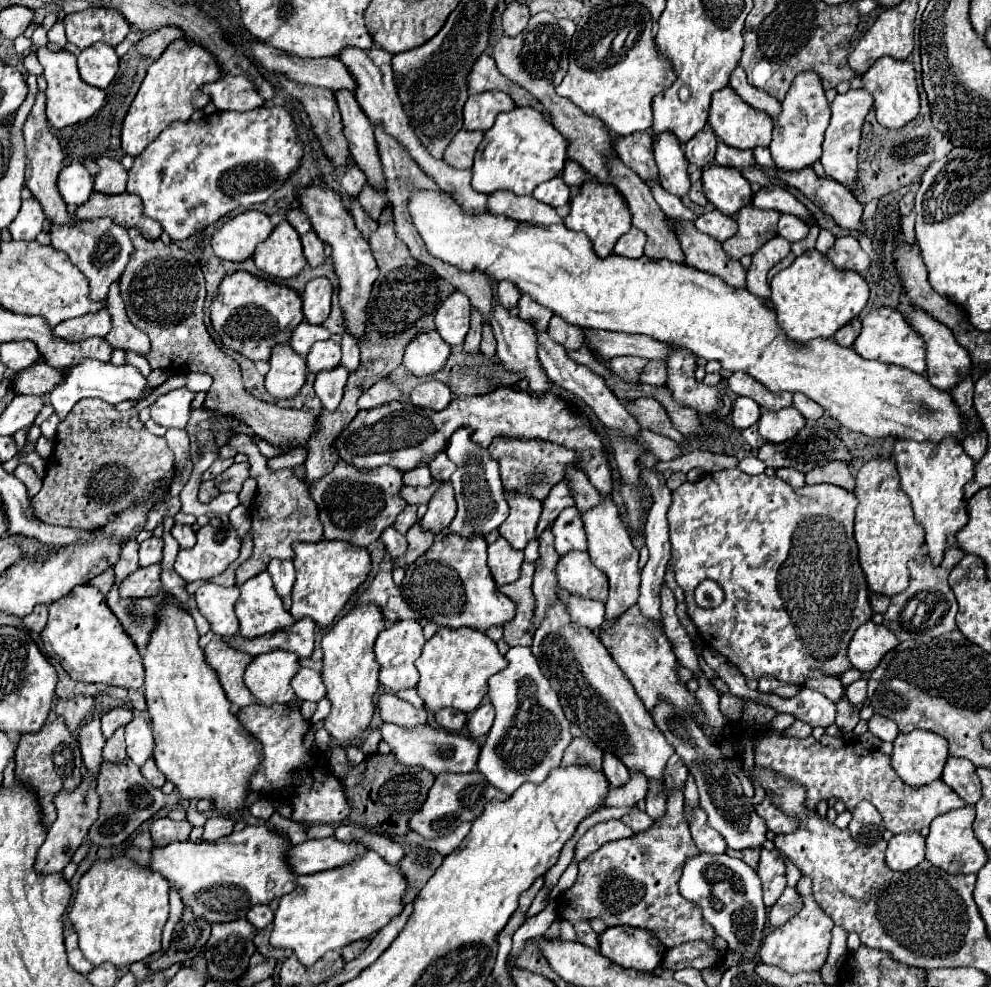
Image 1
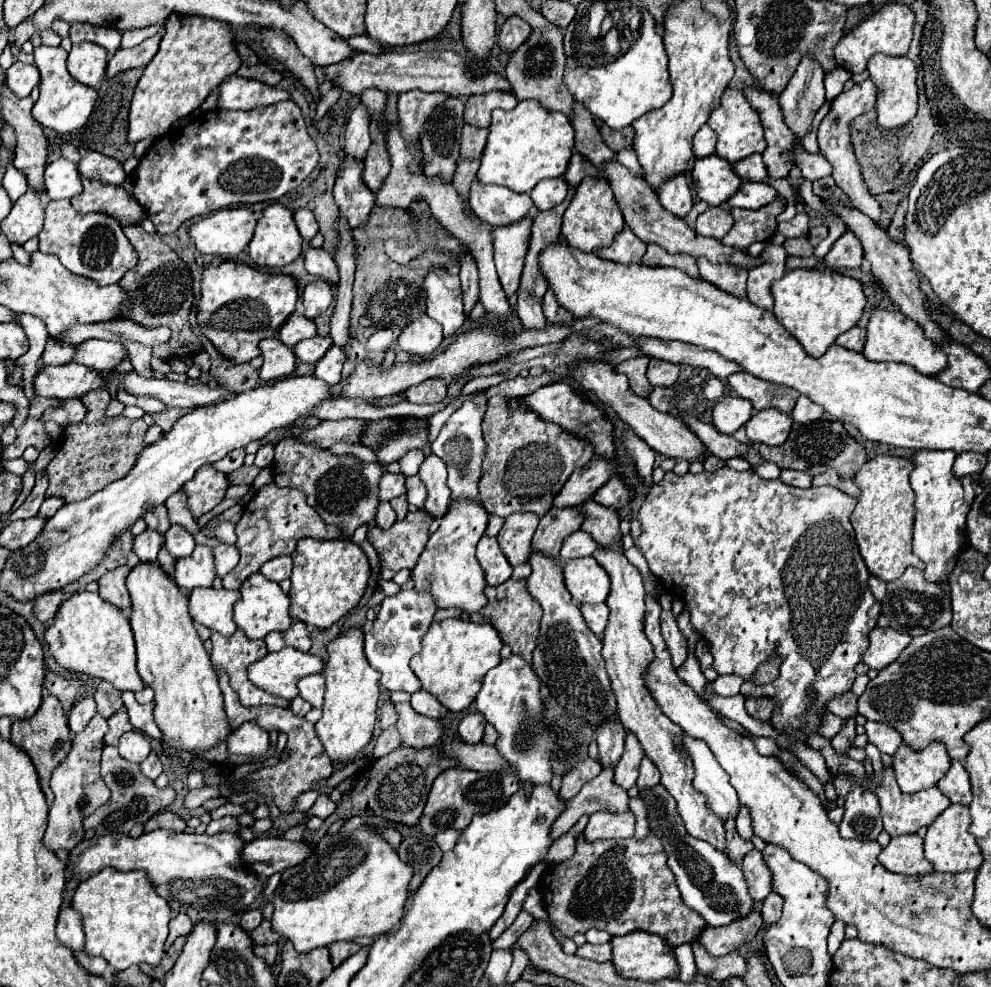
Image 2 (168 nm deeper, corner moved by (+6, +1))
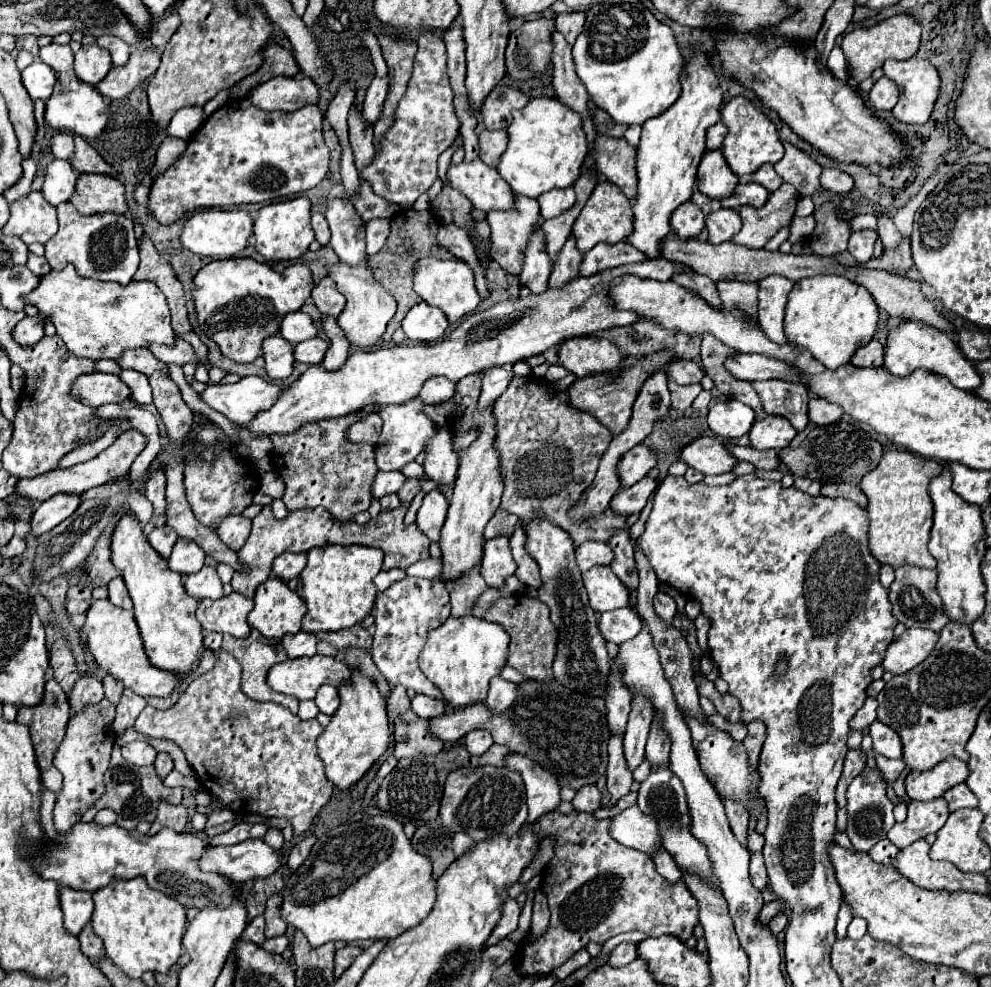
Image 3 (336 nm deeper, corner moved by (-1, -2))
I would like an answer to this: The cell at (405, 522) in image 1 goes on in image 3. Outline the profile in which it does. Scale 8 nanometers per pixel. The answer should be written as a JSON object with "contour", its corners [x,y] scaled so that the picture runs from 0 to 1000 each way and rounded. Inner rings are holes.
{"contour":[[[412,484],[410,486],[410,490],[404,494],[404,498],[402,498],[402,503],[404,503],[404,509],[406,511],[416,511],[416,507],[418,507],[418,503],[424,498],[424,490],[422,490],[422,486],[420,484]]]}

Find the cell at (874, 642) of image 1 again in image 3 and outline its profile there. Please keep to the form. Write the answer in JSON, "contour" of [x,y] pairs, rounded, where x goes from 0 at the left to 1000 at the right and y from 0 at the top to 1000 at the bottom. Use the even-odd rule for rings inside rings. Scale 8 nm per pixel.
{"contour":[[[916,636],[908,646],[904,646],[892,663],[890,677],[900,683],[912,683],[924,673],[928,673],[942,657],[947,642],[932,636]]]}

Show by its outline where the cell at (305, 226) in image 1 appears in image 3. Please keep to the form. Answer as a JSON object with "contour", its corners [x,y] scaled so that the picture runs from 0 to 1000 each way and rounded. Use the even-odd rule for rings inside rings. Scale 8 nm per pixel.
{"contour":[[[315,217],[315,233],[319,237],[319,243],[329,249],[333,245],[333,239],[331,239],[331,227],[327,223],[325,217]]]}

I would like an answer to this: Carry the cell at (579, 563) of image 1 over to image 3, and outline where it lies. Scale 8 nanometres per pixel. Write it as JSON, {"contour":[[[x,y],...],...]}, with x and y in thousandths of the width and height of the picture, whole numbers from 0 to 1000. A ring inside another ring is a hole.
{"contour":[[[597,573],[587,582],[587,588],[597,618],[612,620],[634,614],[634,596],[622,588],[622,582],[614,573]]]}

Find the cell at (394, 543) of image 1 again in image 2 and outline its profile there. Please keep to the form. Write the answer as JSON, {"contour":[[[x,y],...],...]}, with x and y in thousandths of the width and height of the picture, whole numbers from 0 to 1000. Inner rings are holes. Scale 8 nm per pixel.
{"contour":[[[384,508],[380,514],[380,522],[378,522],[378,530],[384,536],[393,536],[399,530],[399,520],[393,512],[393,508]]]}

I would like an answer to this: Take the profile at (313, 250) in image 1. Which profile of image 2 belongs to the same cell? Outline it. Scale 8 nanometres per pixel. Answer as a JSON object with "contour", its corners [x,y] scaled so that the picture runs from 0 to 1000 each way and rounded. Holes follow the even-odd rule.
{"contour":[[[312,250],[308,254],[308,273],[314,279],[320,279],[320,281],[332,285],[336,291],[340,291],[340,287],[342,287],[340,268],[338,268],[336,260],[328,252],[316,252],[316,250]]]}

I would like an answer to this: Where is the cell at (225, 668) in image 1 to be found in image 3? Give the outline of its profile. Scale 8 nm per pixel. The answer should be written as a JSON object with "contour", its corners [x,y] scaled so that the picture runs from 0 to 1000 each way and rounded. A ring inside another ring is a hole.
{"contour":[[[254,638],[252,644],[248,646],[236,646],[236,644],[230,644],[226,642],[226,650],[224,650],[224,659],[232,661],[244,675],[244,701],[254,707],[254,709],[260,709],[260,711],[279,711],[279,713],[285,713],[287,717],[291,717],[293,721],[301,723],[301,709],[295,707],[295,705],[289,705],[289,703],[283,703],[283,701],[276,701],[270,693],[268,693],[268,683],[270,683],[270,677],[281,673],[281,671],[287,671],[291,665],[283,652],[283,648],[270,648],[266,644],[262,644],[262,640]]]}

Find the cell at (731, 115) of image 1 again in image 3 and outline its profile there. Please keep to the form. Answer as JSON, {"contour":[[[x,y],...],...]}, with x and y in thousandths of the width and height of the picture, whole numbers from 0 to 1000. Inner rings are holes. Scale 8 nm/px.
{"contour":[[[751,97],[739,99],[729,111],[729,124],[735,128],[735,138],[731,140],[729,154],[741,176],[755,178],[761,172],[765,172],[769,166],[773,166],[773,164],[783,166],[791,158],[791,148],[785,140],[783,128],[755,99],[751,99]]]}

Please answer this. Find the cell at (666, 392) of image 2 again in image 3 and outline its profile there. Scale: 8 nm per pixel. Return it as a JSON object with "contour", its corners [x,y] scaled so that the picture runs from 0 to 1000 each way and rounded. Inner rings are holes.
{"contour":[[[674,387],[674,393],[676,393],[676,399],[678,399],[676,413],[680,413],[680,415],[692,415],[692,413],[696,413],[700,403],[708,397],[708,389],[686,391],[682,387]]]}

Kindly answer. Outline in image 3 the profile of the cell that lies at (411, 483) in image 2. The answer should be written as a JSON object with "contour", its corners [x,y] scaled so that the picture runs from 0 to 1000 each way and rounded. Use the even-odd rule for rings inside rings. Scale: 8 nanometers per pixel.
{"contour":[[[436,496],[428,503],[420,531],[436,549],[444,547],[444,535],[448,531],[450,519],[452,519],[452,509],[444,496]]]}

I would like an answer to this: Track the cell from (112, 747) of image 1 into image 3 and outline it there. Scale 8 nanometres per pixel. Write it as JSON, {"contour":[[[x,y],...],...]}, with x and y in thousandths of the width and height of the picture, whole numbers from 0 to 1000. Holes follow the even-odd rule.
{"contour":[[[125,699],[119,715],[117,715],[117,727],[115,727],[115,742],[117,746],[123,746],[129,738],[135,736],[137,725],[145,719],[147,709],[143,705],[139,705],[133,699]]]}

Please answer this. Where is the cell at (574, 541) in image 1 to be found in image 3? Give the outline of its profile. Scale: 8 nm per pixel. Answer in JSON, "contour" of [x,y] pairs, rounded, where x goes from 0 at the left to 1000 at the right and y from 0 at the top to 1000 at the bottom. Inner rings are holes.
{"contour":[[[595,547],[595,549],[581,553],[581,569],[587,580],[595,578],[601,571],[616,571],[618,565],[620,565],[620,561],[609,549]]]}

